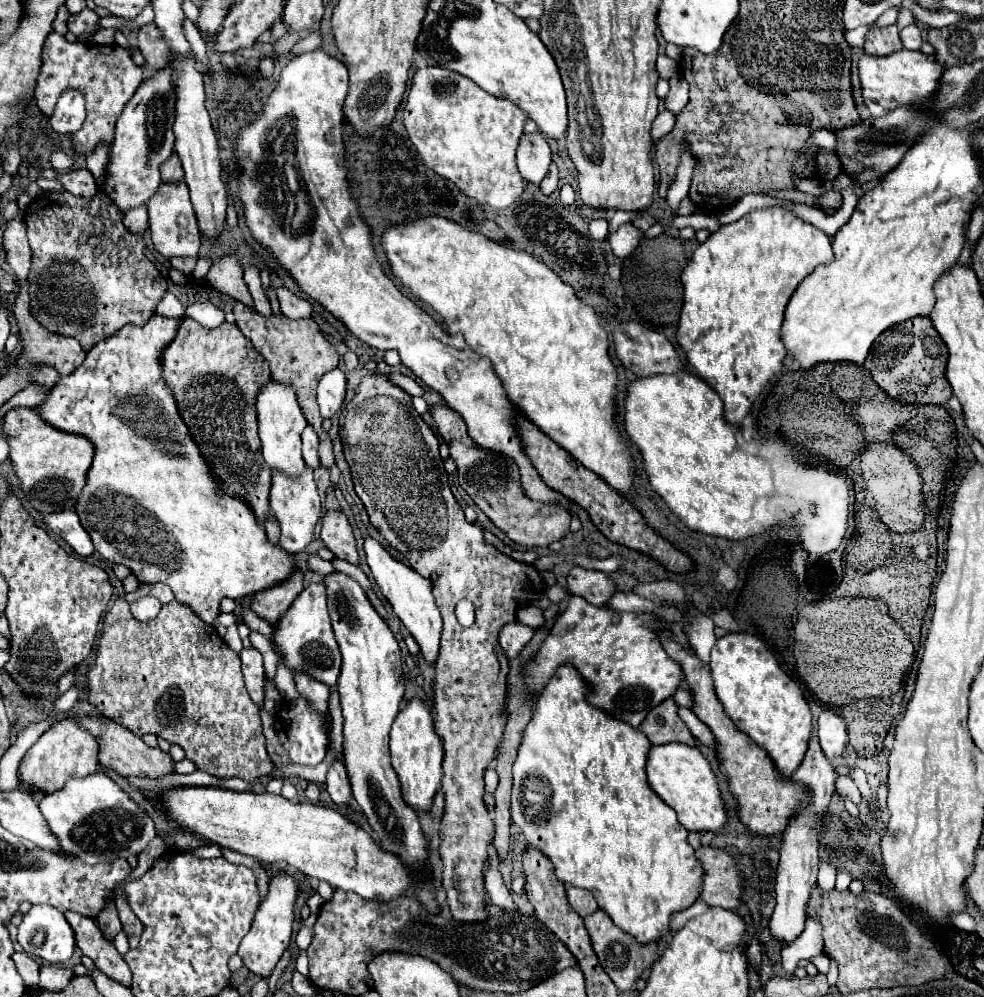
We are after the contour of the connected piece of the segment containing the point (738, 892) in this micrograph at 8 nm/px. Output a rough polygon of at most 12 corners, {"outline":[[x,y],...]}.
{"outline":[[698,848],[706,870],[700,898],[730,910],[744,878],[726,850]]}

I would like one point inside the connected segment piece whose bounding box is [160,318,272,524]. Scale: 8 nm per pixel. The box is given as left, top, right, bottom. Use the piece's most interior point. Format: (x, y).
(214, 375)

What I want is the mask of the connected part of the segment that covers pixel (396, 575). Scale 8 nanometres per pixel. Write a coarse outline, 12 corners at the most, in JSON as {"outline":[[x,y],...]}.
{"outline":[[374,538],[370,572],[428,664],[442,618],[430,580],[396,562]]}

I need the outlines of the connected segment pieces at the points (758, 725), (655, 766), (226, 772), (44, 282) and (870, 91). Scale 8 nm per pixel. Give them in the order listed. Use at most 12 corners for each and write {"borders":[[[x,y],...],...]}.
{"borders":[[[752,634],[710,658],[738,730],[784,776],[800,766],[812,714],[800,686]],[[652,746],[648,786],[688,832],[726,824],[696,746]],[[178,600],[104,616],[86,700],[206,774],[272,770],[240,656]],[[42,192],[30,312],[84,350],[168,284],[122,212]],[[922,52],[862,54],[872,116],[924,104],[944,68]]]}

